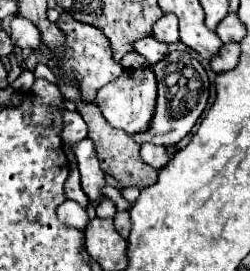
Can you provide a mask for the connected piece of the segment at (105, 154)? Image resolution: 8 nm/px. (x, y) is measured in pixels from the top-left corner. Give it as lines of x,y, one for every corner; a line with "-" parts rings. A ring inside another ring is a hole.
58,78
58,86
60,86
60,92
64,94
64,98
66,98
66,100
74,100
76,110
84,116
84,122
88,124
88,138
90,138
90,140
94,142
94,146
96,146
96,156
98,156
98,160
100,160
100,168
102,168
108,176
116,178
118,184
120,184
120,188
128,188
128,186
148,188
148,186
152,186
152,184
158,180
158,172
156,172
152,166
148,166
146,162
142,162
142,158
140,158
140,146
132,140
132,136
126,134
126,132
122,132
122,130
112,128
112,126
102,118
102,114
100,114
100,110
98,110
96,104
80,104
80,102
78,102
78,100
80,100
80,98
78,98
78,88
76,88
74,82
66,82
66,84
64,84
64,82

